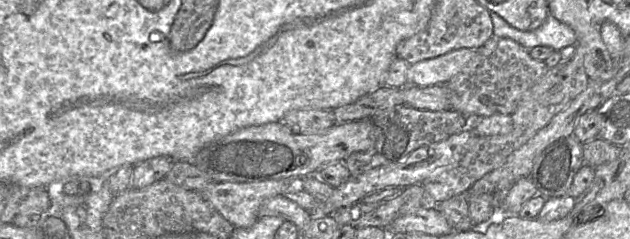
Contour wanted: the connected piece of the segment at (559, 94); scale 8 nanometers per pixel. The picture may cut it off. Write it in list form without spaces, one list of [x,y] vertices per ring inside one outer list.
[[[493,35],[483,45],[472,48],[473,56],[467,64],[454,75],[445,85],[451,94],[451,110],[468,117],[468,129],[473,129],[473,121],[477,118],[494,114],[511,115],[513,130],[505,135],[480,136],[474,135],[465,146],[465,153],[459,166],[475,180],[499,168],[510,154],[518,150],[545,128],[551,120],[563,111],[589,84],[589,77],[584,69],[584,50],[576,46],[575,55],[564,65],[559,63],[549,69],[544,61],[535,60],[529,50],[510,38]]]

